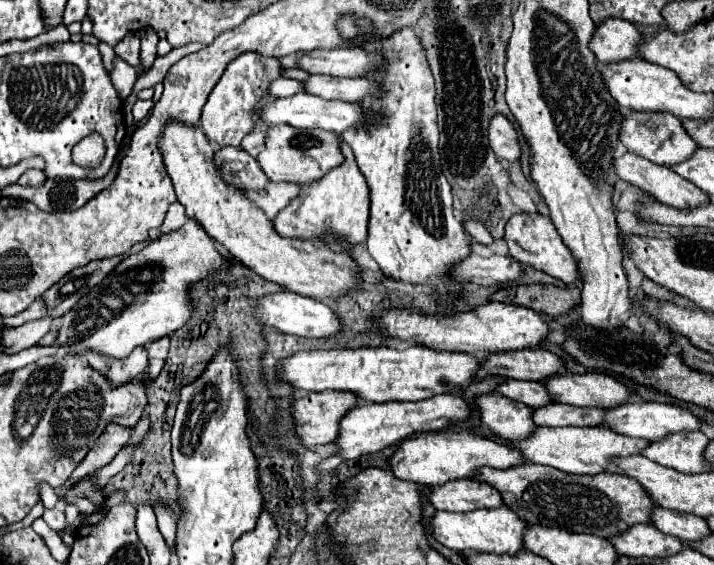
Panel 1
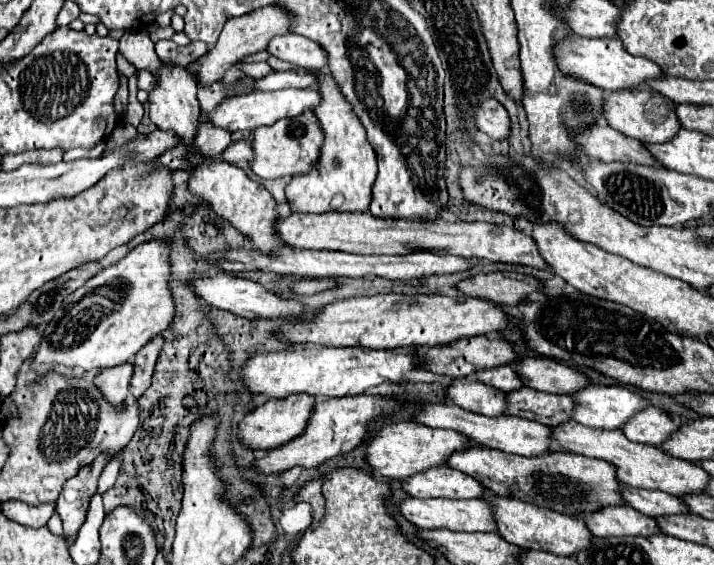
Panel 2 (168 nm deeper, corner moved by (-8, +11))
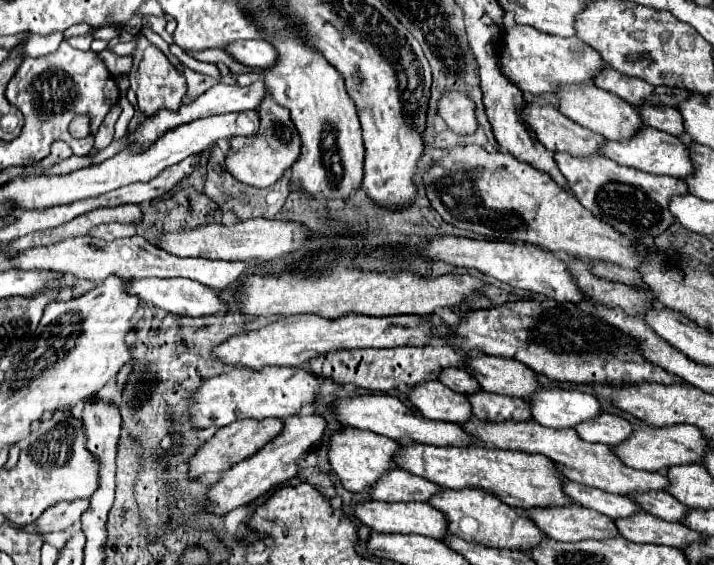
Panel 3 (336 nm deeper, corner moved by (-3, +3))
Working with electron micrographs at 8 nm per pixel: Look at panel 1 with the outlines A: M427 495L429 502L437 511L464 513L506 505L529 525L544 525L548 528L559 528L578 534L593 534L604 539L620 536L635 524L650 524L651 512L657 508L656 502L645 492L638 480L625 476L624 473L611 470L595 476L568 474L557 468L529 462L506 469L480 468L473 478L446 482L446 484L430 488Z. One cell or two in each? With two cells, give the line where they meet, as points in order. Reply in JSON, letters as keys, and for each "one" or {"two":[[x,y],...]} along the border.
{"A":{"two":[[472,478],[489,483],[499,493],[505,504]]}}

